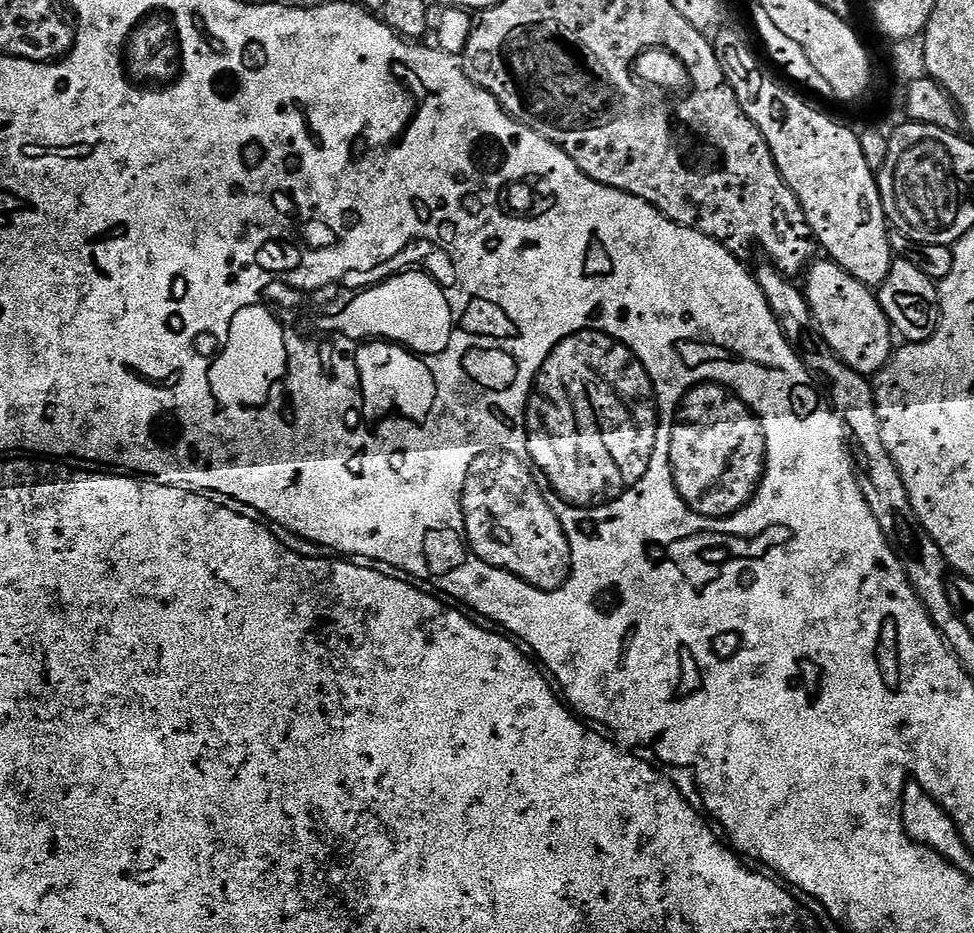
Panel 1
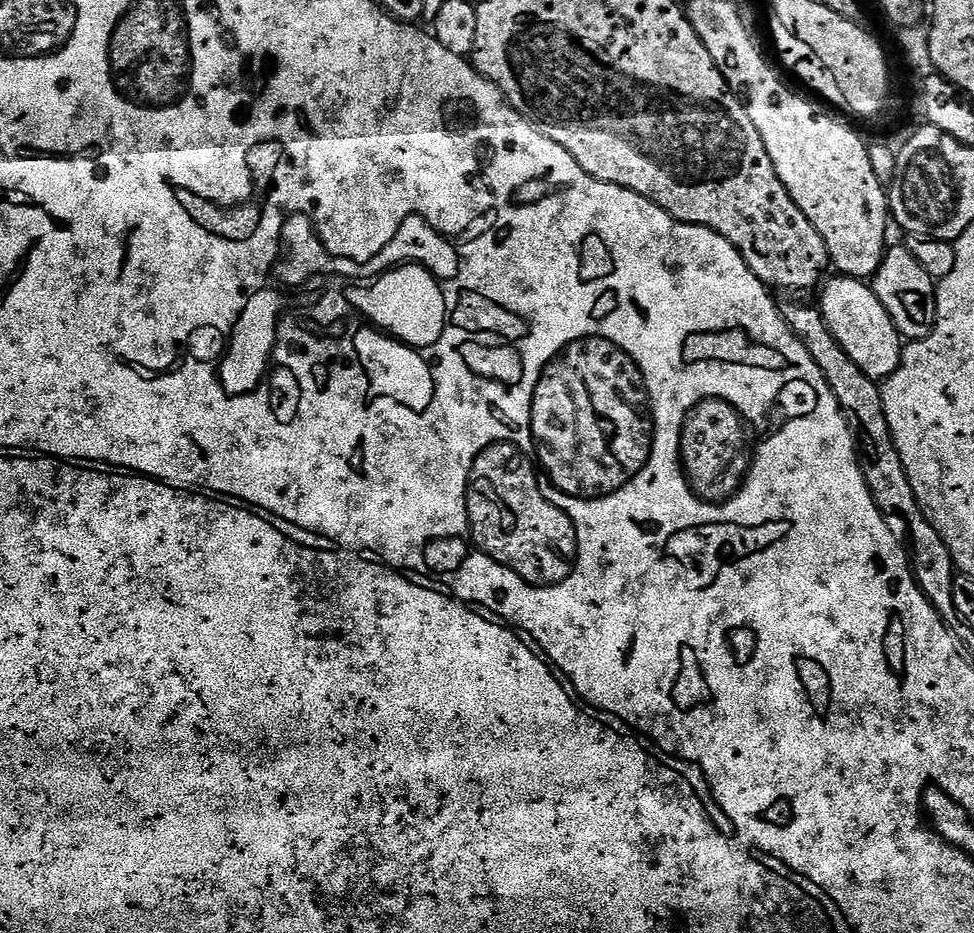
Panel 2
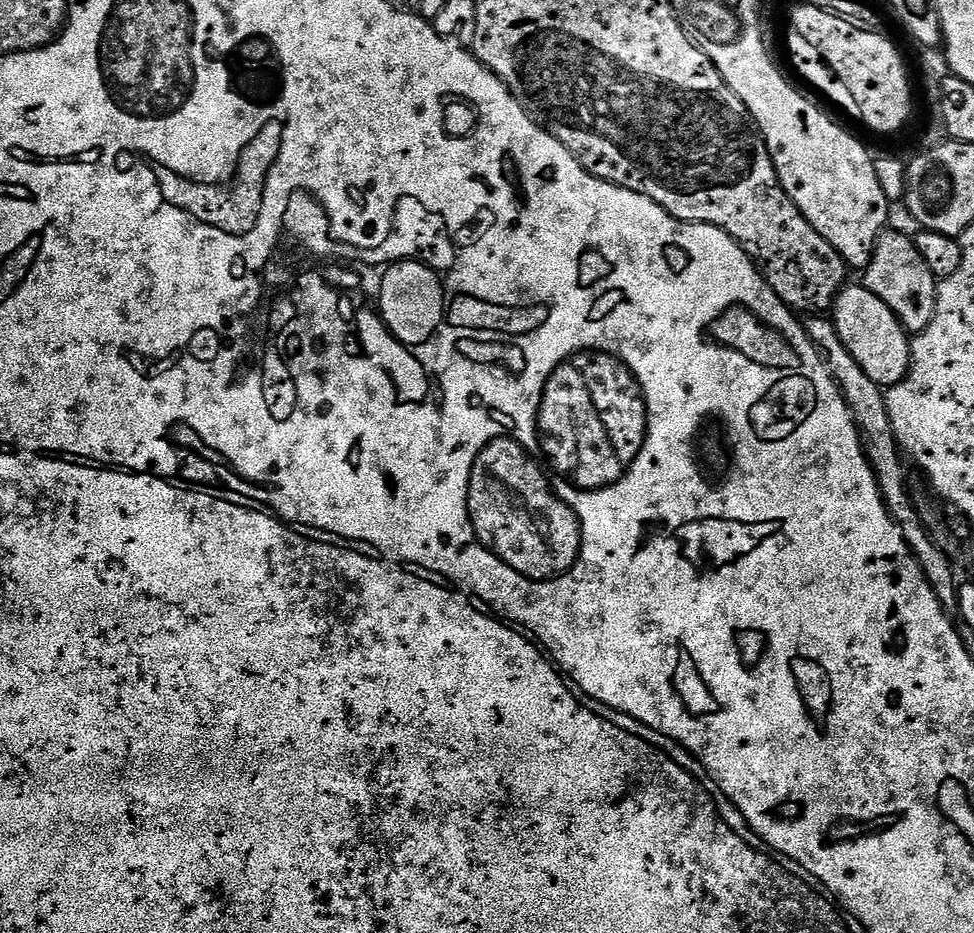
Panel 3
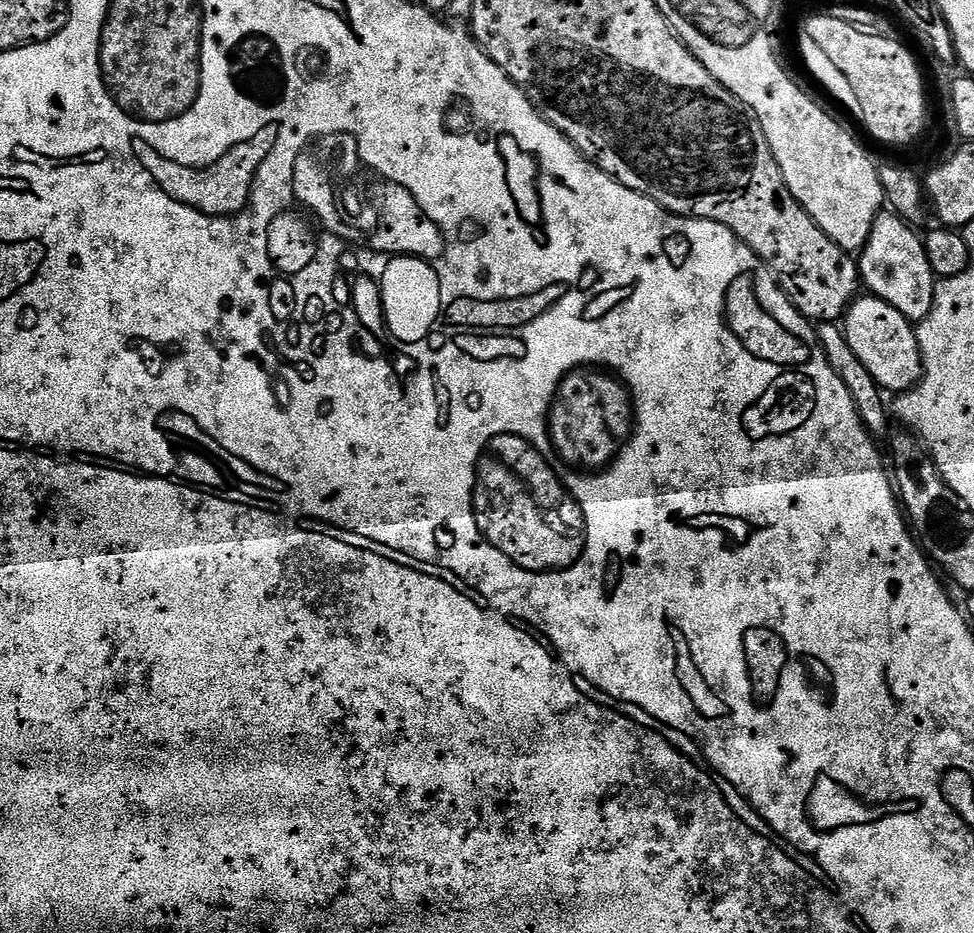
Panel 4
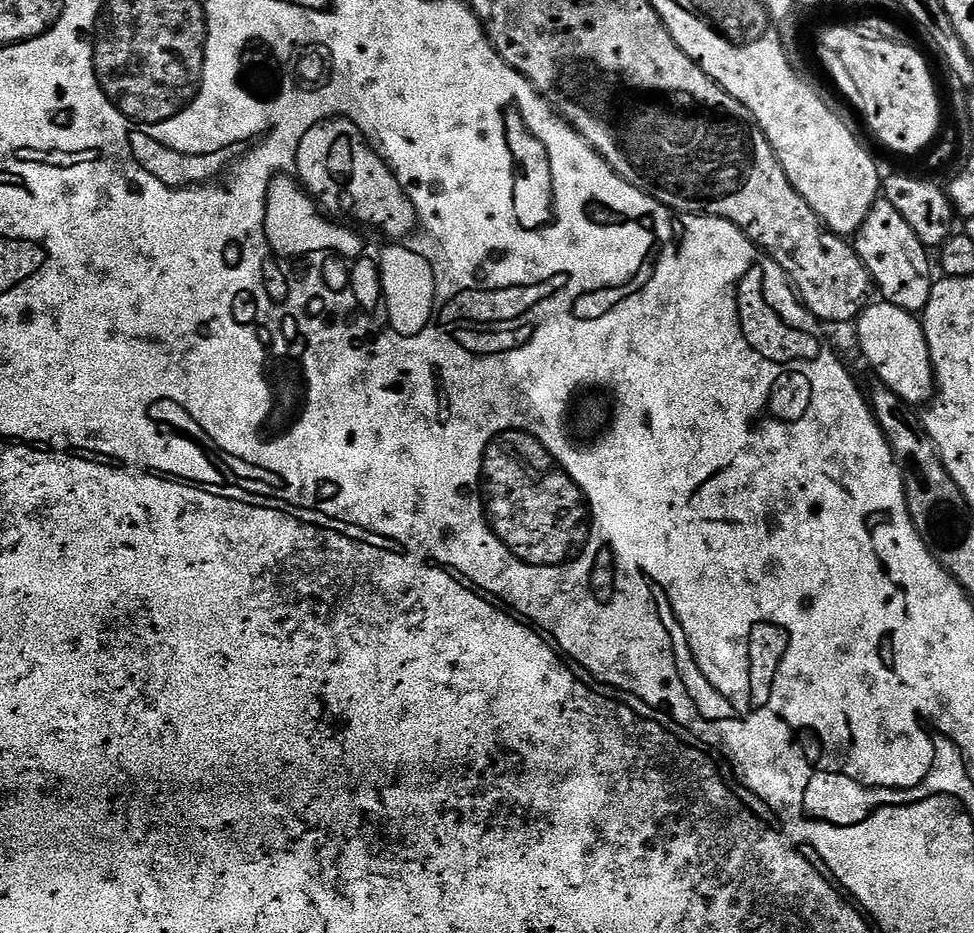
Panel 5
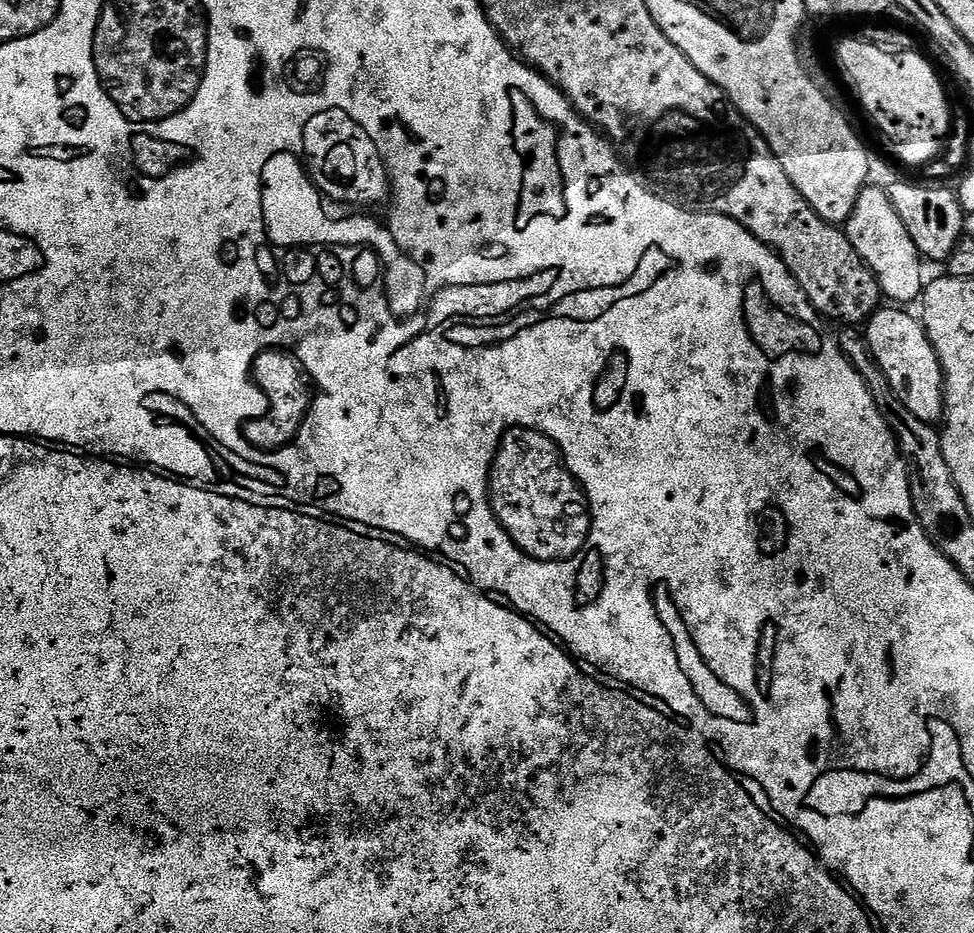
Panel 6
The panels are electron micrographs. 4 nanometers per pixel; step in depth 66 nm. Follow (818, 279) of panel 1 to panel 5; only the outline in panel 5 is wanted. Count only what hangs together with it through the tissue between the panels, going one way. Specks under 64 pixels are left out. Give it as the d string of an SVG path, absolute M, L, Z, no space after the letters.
M887 302L879 303L869 303L854 321L860 352L876 371L875 379L885 384L905 405L927 405L934 395L934 377L923 323L913 313L898 306Z

